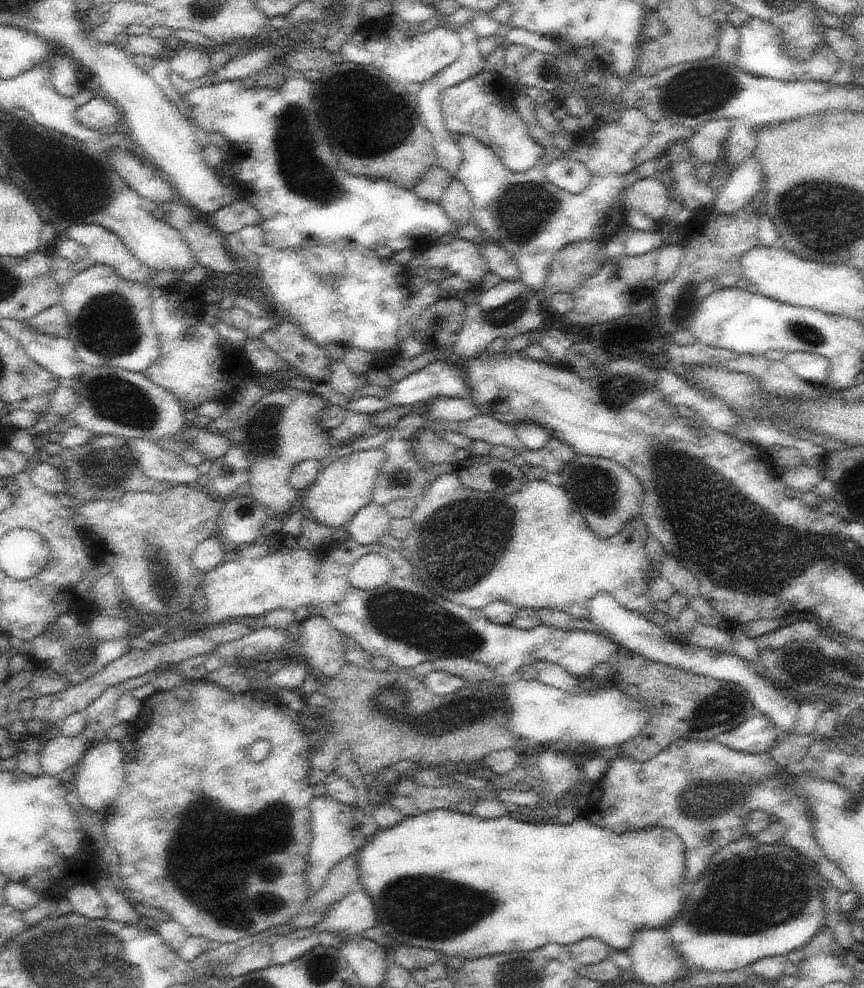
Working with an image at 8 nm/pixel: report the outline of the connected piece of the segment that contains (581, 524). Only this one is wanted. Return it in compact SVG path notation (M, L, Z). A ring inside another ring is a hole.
M456 464L452 465L452 472L442 473L431 483L426 496L423 496L421 499L417 499L417 506L412 513L410 518L412 519L412 528L410 534L406 537L402 544L402 550L408 550L406 560L412 564L412 576L414 580L420 580L426 588L432 588L432 592L436 592L436 595L440 594L442 598L446 600L455 602L460 606L467 606L471 609L480 609L486 608L491 602L494 601L504 601L517 606L518 608L532 608L534 610L549 608L556 609L562 612L567 612L572 616L575 616L579 619L588 619L590 614L590 602L598 592L608 592L611 594L620 606L632 610L632 612L637 612L640 616L650 619L650 616L654 614L654 601L648 596L648 584L652 580L650 577L651 565L650 558L648 557L648 552L646 551L646 540L650 536L650 532L641 520L640 516L636 517L634 520L631 520L626 526L612 538L602 538L598 536L596 532L592 532L586 524L586 520L582 518L582 514L578 512L574 500L568 496L565 488L559 485L553 485L548 483L545 480L540 480L536 478L530 478L523 485L522 488L518 489L518 492L514 494L504 494L502 490L484 493L480 490L474 490L464 486L460 476L458 476L459 466Z

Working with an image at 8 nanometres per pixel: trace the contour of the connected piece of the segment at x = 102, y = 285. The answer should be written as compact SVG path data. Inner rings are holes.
M91 262L91 265L72 277L63 288L60 304L68 314L70 342L79 360L90 367L120 367L134 372L146 372L160 356L160 340L153 323L152 290L140 282L126 282L108 264Z

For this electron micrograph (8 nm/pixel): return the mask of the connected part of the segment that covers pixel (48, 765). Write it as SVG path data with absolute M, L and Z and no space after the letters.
M53 736L40 752L40 766L45 774L60 776L72 764L80 763L87 752L86 741L80 737Z

